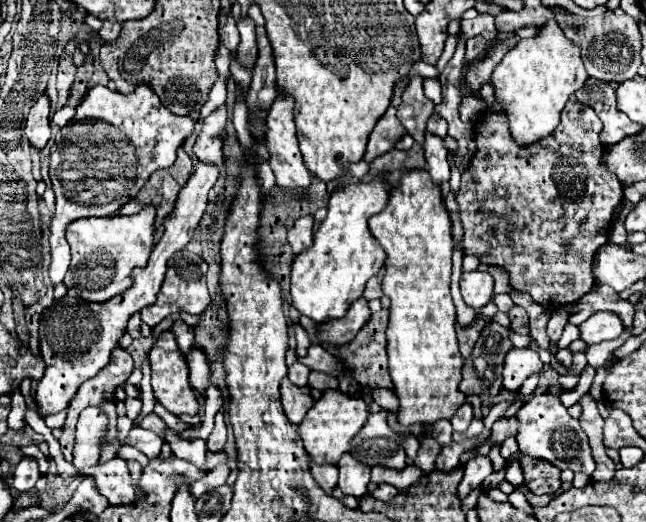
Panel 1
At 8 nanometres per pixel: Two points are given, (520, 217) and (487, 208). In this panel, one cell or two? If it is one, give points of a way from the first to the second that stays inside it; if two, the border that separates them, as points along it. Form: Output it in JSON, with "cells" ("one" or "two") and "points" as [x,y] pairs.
{"cells":"one","points":[[503,211]]}

